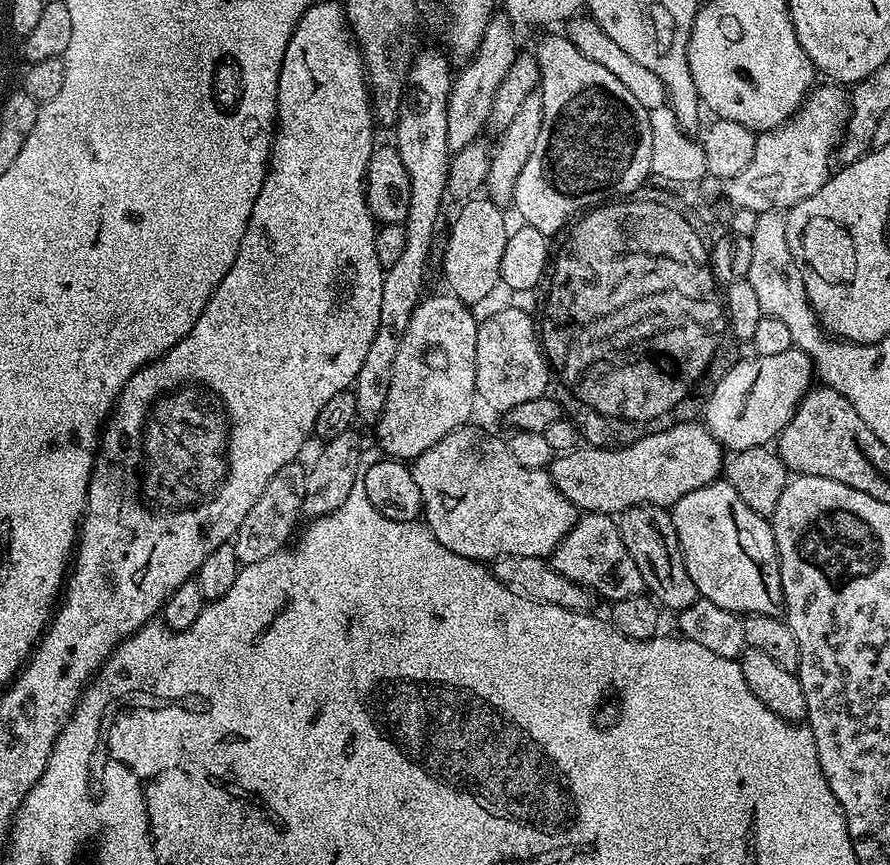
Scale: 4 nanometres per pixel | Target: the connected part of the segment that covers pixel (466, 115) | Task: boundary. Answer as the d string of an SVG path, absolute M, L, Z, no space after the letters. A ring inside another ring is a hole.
M504 14L493 15L486 26L486 34L482 34L482 42L471 60L463 65L464 68L455 73L446 110L446 142L449 153L462 150L462 146L477 143L479 134L488 124L488 115L494 102L494 94L498 94L498 86L502 86L502 78L510 70L516 60L516 36L512 33L514 24Z

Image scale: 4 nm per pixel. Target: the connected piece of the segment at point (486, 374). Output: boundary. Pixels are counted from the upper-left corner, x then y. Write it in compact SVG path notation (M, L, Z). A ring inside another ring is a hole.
M503 306L485 320L481 319L476 329L476 395L500 414L507 414L512 407L549 391L550 364L534 320L522 310Z

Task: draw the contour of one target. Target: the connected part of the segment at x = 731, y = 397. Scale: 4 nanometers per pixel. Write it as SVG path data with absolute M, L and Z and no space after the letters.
M794 346L790 350L782 350L782 354L753 355L751 359L737 359L728 373L714 386L707 404L702 408L704 427L729 453L771 445L788 425L800 400L814 384L812 360L801 348Z

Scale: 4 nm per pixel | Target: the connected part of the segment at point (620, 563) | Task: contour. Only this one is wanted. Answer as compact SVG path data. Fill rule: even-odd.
M606 512L577 515L574 527L553 550L550 563L558 574L570 578L570 582L578 582L597 597L605 596L608 602L638 596L645 591L642 570L638 570L638 562L634 562L630 550L626 550L626 542L622 542L620 525Z

